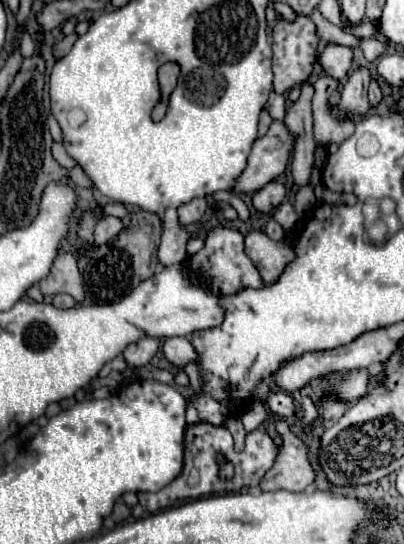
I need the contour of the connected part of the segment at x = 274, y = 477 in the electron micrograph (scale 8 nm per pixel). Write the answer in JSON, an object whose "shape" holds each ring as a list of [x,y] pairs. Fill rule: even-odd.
{"shape":[[[282,432],[280,452],[274,466],[260,480],[260,490],[292,490],[302,492],[314,482],[314,472],[306,458],[306,446],[290,432]]]}

